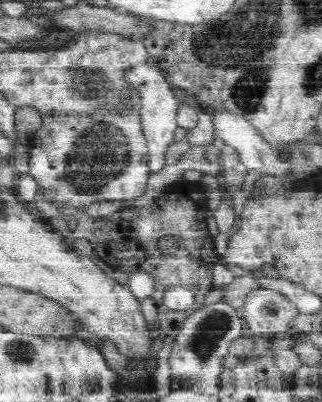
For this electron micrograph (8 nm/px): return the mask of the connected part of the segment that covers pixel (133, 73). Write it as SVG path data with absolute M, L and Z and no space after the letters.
M155 64L138 65L126 69L123 79L126 79L142 92L142 127L146 144L147 175L160 173L168 165L168 147L173 144L174 131L178 129L176 121L179 100L173 94L173 86L166 79L164 71L160 71Z

